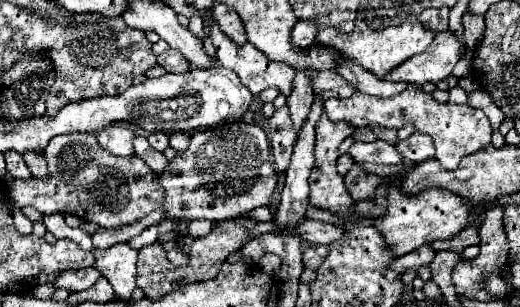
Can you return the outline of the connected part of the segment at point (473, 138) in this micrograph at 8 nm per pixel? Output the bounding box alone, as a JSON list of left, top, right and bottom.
[324,84,492,170]

